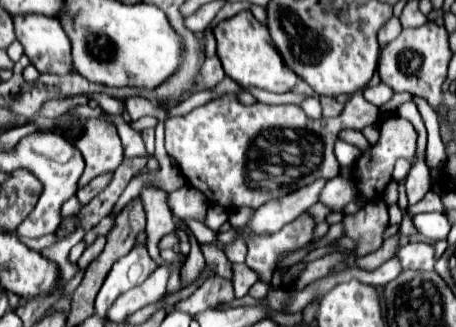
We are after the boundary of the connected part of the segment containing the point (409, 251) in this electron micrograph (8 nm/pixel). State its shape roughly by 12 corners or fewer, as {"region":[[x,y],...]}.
{"region":[[427,242],[397,250],[403,268],[433,270],[435,248]]}

